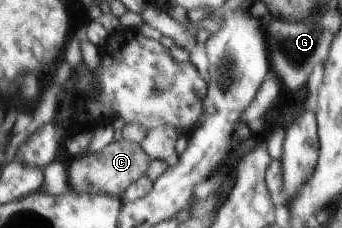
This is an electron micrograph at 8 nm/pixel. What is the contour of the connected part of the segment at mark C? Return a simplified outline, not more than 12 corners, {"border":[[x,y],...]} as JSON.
{"border":[[111,142],[70,164],[72,191],[119,197],[146,175],[138,142]]}

